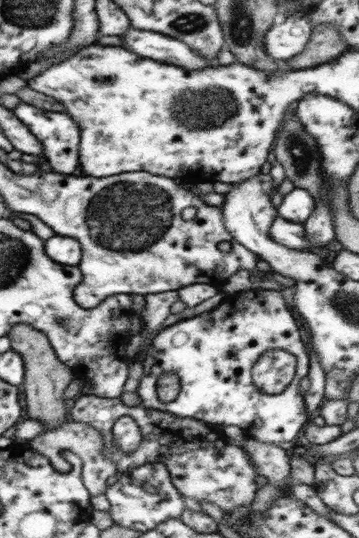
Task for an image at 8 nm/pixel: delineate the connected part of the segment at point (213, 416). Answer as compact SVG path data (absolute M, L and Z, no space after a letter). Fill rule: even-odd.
M248 290L236 294L226 294L213 311L170 325L151 341L144 356L143 376L138 387L138 397L145 408L167 411L183 418L202 420L207 424L223 424L226 427L238 426L245 435L260 443L278 444L280 441L298 439L300 429L309 422L304 396L300 394L301 379L309 372L309 357L302 342L298 323L292 315L292 307L286 304L281 293L273 290ZM282 349L297 357L297 369L293 383L279 396L261 393L252 383L253 365L265 351ZM164 373L176 373L180 379L180 393L172 402L162 402L158 398L156 386Z

